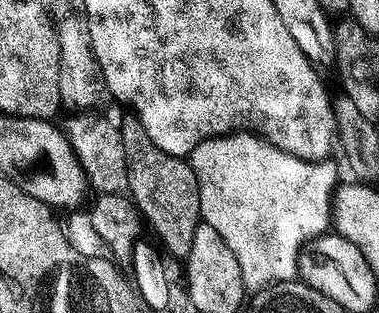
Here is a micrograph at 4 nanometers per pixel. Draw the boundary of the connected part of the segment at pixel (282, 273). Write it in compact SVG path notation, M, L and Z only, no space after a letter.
M231 132L220 138L204 140L190 153L188 161L198 181L198 193L203 195L199 210L201 221L220 232L224 244L232 248L232 256L236 256L236 264L240 264L240 276L247 291L262 290L273 282L297 279L304 247L332 226L331 206L340 182L333 161L309 162L285 154L253 132Z

